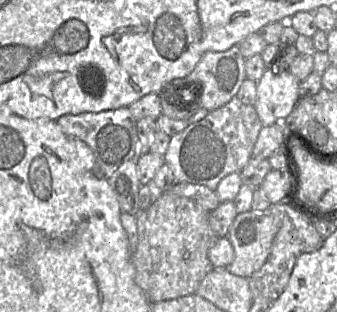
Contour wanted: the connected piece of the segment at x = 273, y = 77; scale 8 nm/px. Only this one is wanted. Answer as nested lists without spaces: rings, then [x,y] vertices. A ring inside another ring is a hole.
[[[276,63],[267,67],[257,82],[254,107],[263,126],[282,121],[300,99],[300,82],[288,70],[280,70]]]

